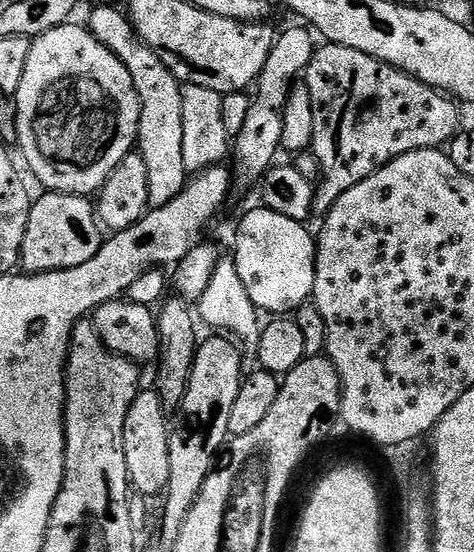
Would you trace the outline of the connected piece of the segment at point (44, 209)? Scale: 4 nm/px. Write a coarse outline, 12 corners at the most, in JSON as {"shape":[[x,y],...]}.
{"shape":[[44,191],[29,210],[27,274],[81,266],[105,239],[88,197]]}

